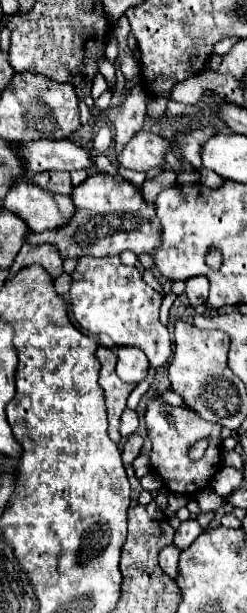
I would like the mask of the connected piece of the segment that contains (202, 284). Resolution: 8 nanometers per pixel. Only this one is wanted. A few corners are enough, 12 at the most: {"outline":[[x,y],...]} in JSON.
{"outline":[[208,279],[186,281],[186,295],[192,307],[208,299]]}

